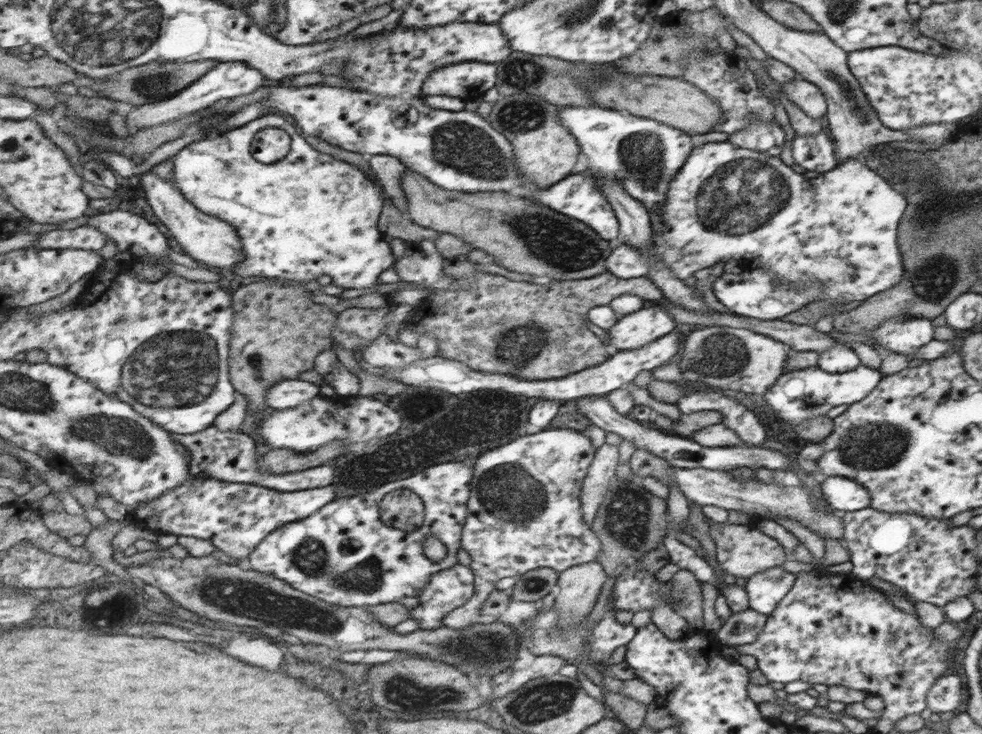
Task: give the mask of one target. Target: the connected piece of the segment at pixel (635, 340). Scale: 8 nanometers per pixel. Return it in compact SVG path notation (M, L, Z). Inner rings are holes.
M643 306L635 312L617 320L613 327L605 332L609 338L606 344L608 354L621 350L635 350L653 340L669 334L675 328L673 319L656 306Z

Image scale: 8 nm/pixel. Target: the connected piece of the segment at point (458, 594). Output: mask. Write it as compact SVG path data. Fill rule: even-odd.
M458 564L453 568L442 570L435 576L432 576L428 586L422 590L419 598L419 605L412 609L411 619L419 622L419 628L425 630L435 630L443 626L442 620L451 611L467 604L468 600L476 594L476 576L470 566Z

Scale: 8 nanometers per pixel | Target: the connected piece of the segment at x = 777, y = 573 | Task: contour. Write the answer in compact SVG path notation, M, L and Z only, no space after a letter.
M773 566L747 578L744 591L748 596L748 608L767 616L791 588L795 577L781 566Z

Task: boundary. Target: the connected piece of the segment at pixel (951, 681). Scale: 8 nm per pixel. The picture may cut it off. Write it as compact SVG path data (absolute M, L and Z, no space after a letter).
M955 673L937 679L927 692L929 710L938 715L955 710L961 704L961 692L961 680Z

